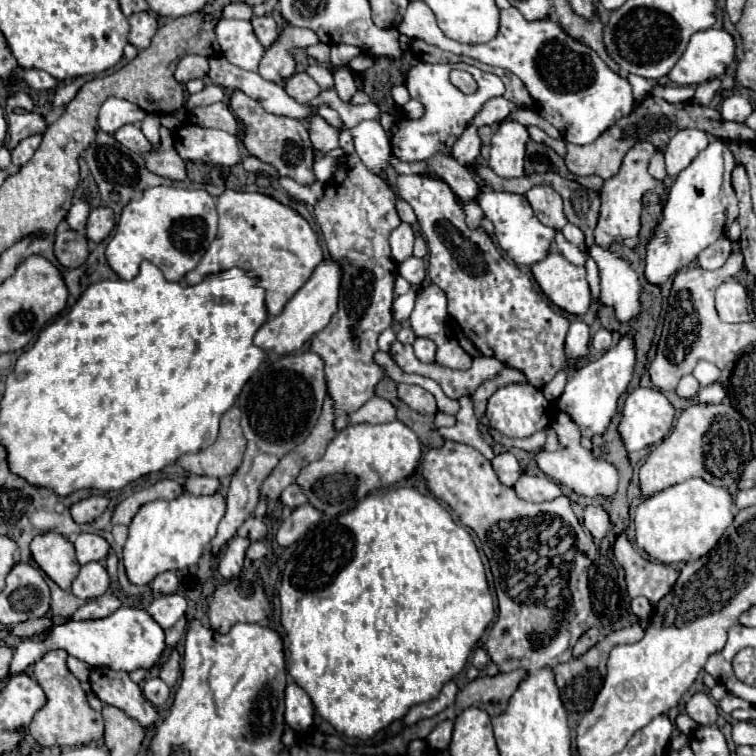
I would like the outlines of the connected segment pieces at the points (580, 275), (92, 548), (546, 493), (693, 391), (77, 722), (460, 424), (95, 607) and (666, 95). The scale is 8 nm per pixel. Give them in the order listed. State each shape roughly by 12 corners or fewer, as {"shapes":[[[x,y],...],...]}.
{"shapes":[[[561,254],[531,266],[543,294],[583,316],[591,304],[585,268]],[[79,534],[77,562],[103,562],[109,544],[99,534]],[[521,474],[513,488],[527,502],[561,496],[547,476]],[[695,376],[679,380],[677,394],[681,398],[697,396],[701,384]],[[65,650],[33,666],[47,696],[29,730],[41,746],[87,746],[103,718]],[[469,396],[459,398],[451,428],[439,428],[445,440],[473,446],[493,458],[491,446],[479,434]],[[113,594],[85,602],[71,618],[95,620],[121,606]],[[653,84],[653,96],[669,104],[689,102],[695,90],[677,84]]]}

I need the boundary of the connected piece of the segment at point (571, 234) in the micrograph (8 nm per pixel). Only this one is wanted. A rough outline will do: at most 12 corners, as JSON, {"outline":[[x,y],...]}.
{"outline":[[573,224],[561,228],[571,244],[585,246],[583,232]]}

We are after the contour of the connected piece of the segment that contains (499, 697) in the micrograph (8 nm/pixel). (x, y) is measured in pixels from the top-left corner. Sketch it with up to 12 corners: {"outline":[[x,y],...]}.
{"outline":[[525,670],[479,676],[459,690],[459,710],[477,706],[489,716],[507,710]]}

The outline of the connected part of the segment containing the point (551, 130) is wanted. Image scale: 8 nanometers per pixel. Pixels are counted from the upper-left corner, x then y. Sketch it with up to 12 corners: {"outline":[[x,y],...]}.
{"outline":[[537,110],[511,112],[513,118],[525,126],[539,126],[551,138],[561,138],[559,130],[545,122]]}

